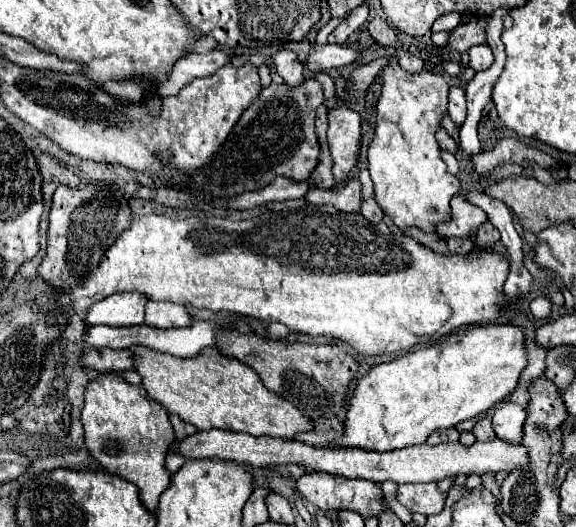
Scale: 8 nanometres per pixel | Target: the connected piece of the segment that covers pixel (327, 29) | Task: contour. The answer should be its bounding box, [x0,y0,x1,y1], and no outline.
[316,18,343,45]

